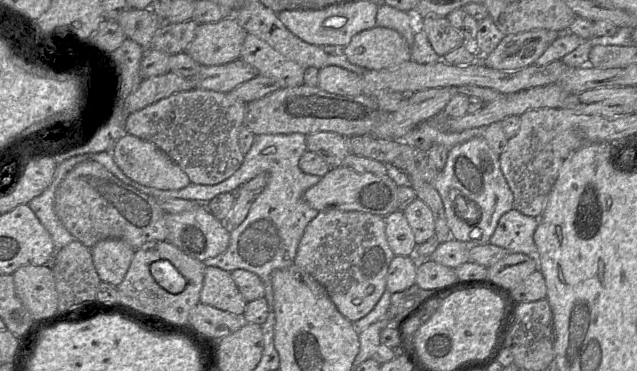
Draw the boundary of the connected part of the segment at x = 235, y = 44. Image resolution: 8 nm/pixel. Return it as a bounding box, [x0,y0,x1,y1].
[186,16,247,66]

